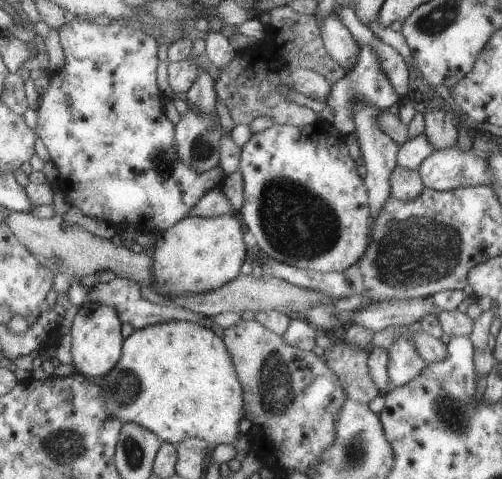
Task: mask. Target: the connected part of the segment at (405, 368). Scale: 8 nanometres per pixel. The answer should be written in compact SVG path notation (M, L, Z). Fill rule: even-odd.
M399 326L398 338L388 347L388 391L419 375L426 363L418 356L408 338L409 327Z

